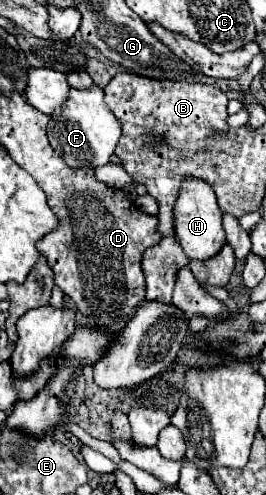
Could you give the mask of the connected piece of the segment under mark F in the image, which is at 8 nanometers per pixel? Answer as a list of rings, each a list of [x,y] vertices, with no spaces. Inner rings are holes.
[[[93,85],[91,89],[69,89],[69,97],[63,103],[63,109],[53,113],[49,119],[47,137],[51,147],[67,161],[67,165],[81,167],[81,163],[89,163],[99,167],[109,163],[121,137],[121,125],[103,103],[103,89]]]

